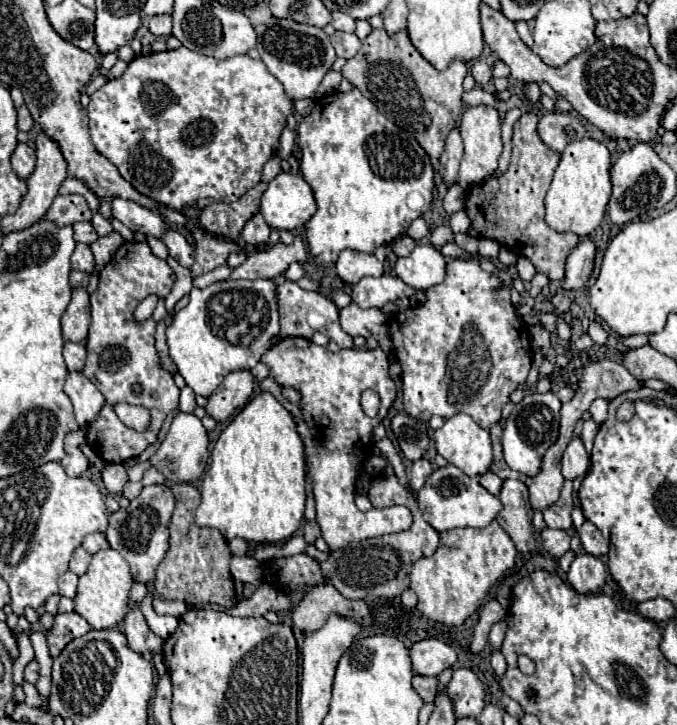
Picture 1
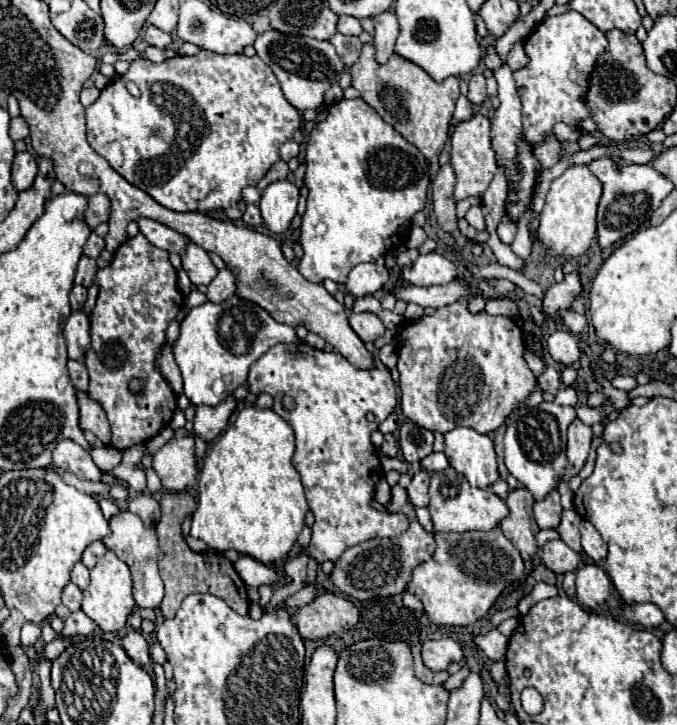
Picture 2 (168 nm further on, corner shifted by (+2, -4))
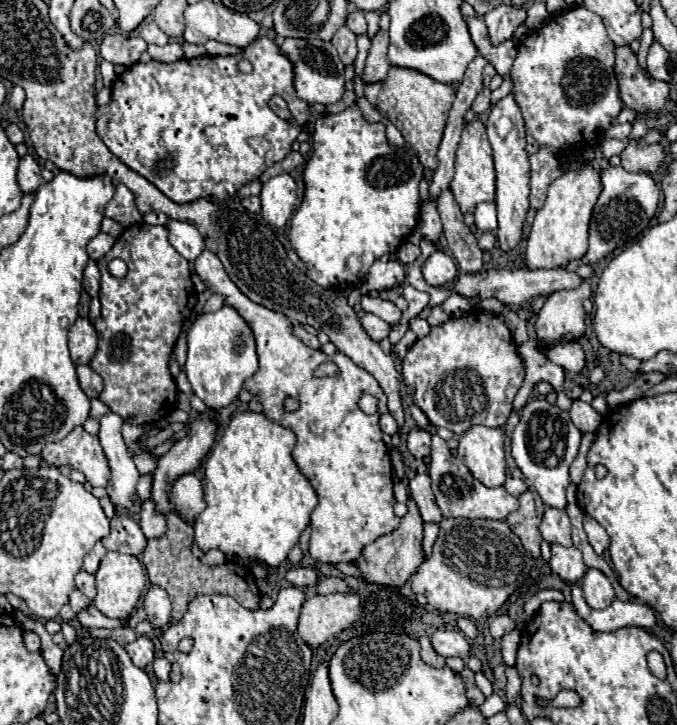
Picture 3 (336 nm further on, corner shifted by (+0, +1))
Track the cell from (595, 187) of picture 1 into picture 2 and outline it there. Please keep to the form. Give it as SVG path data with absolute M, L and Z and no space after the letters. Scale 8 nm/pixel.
M586 165L568 167L558 179L552 181L546 195L546 205L540 213L538 239L548 257L580 257L596 239L596 207L602 195L602 183L590 173Z

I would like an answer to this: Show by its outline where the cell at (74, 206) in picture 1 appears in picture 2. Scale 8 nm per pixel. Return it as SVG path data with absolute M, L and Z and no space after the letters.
M100 193L88 197L88 209L86 209L84 217L92 229L100 223L106 223L110 219L110 199Z

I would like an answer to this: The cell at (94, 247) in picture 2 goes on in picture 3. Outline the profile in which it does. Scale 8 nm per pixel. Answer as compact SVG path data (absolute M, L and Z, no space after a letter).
M104 232L96 234L96 236L88 242L88 246L86 246L88 256L94 258L94 260L100 260L100 258L102 258L110 248L112 248L114 242L116 242L116 240L114 240L110 234L104 234Z

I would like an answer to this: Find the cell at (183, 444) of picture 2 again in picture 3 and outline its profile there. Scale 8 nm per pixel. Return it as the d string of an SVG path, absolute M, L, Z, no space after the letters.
M182 474L172 482L170 488L172 500L180 508L182 516L192 522L204 508L204 494L202 494L202 484L194 474Z

